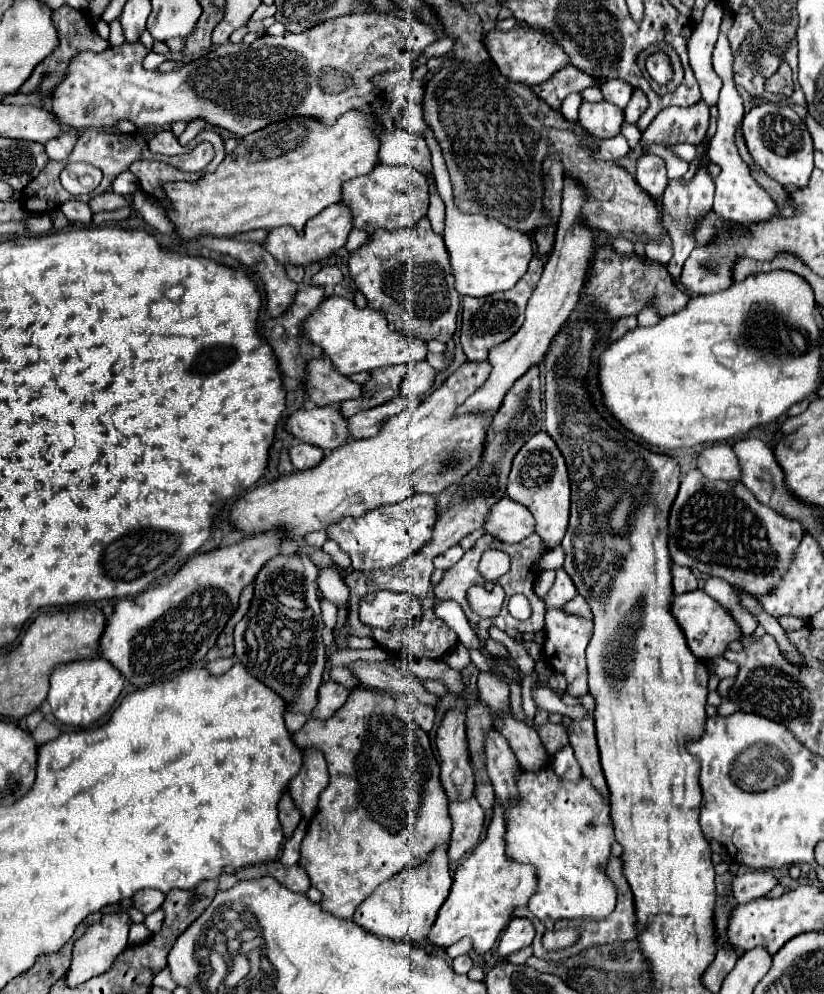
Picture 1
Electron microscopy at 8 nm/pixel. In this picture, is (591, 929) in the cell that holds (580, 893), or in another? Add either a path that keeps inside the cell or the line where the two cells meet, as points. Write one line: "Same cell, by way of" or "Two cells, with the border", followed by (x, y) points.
Two cells, with the border (552, 923), (562, 919), (582, 917), (603, 919), (610, 916), (610, 913), (616, 906), (616, 886), (609, 880), (606, 873), (607, 860), (611, 855)

